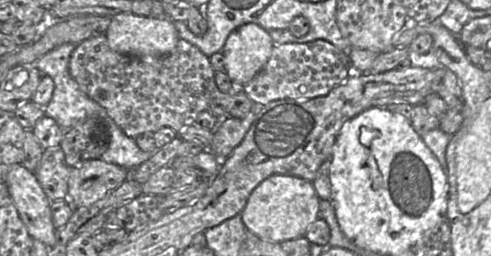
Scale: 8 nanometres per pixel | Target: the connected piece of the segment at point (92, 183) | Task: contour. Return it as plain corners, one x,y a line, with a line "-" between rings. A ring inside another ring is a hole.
92,159
71,168
68,192
65,197
73,209
89,207
119,187
129,177
129,170

